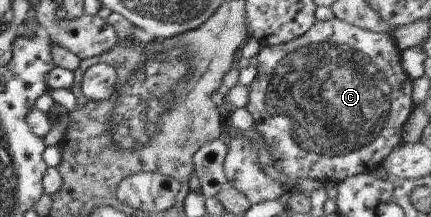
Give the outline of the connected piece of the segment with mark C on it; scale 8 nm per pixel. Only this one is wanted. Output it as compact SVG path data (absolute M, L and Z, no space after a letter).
M334 17L328 21L316 20L305 34L291 39L289 42L261 46L255 55L257 60L256 75L248 84L249 92L244 107L253 120L251 129L255 130L265 142L265 150L268 151L273 160L272 166L279 172L283 172L287 178L291 178L291 180L312 178L331 181L336 184L350 176L377 168L394 149L394 146L399 144L401 127L414 105L412 102L412 81L401 68L400 51L396 48L392 34L372 33L367 29L351 26Z

